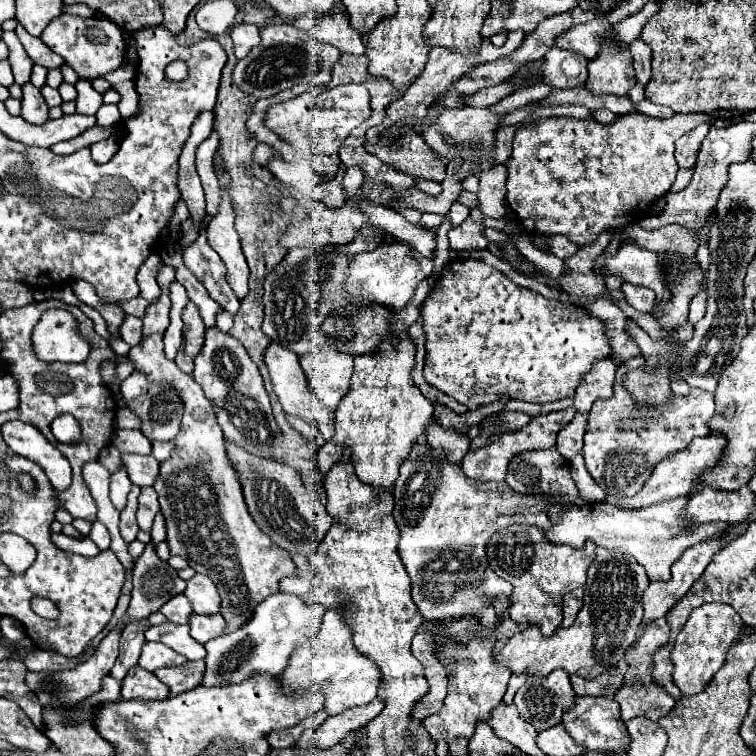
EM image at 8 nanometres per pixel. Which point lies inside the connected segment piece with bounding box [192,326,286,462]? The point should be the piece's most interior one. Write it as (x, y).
(224, 371)

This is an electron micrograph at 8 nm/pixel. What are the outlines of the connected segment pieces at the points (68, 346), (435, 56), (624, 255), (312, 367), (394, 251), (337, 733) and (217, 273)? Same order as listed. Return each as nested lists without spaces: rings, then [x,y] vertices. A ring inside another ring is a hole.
[[[48,310],[32,332],[34,356],[42,362],[84,362],[90,354],[88,342],[78,334],[76,318],[66,310]]]
[[[521,29],[508,31],[507,42],[500,48],[492,46],[490,40],[486,38],[486,40],[482,42],[482,48],[480,48],[480,52],[478,52],[476,56],[454,54],[454,52],[448,52],[446,48],[434,48],[434,50],[430,50],[428,62],[426,62],[426,68],[424,68],[422,76],[404,92],[402,98],[394,100],[394,102],[386,108],[386,118],[382,120],[382,124],[378,124],[378,126],[374,126],[374,128],[370,128],[370,130],[366,132],[366,144],[376,144],[376,142],[378,142],[378,136],[382,136],[382,132],[384,132],[390,124],[408,124],[408,126],[412,126],[412,124],[414,124],[416,120],[420,120],[422,116],[426,118],[430,104],[434,104],[434,100],[440,98],[440,96],[446,92],[446,88],[448,88],[454,80],[458,80],[458,76],[462,76],[462,72],[468,72],[470,68],[474,68],[474,66],[478,66],[478,64],[492,62],[492,60],[496,60],[496,58],[500,58],[500,56],[511,54],[520,46],[525,36],[526,33]]]
[[[624,242],[614,254],[600,254],[594,260],[594,270],[602,276],[622,276],[622,282],[640,284],[658,294],[658,298],[668,298],[668,288],[662,282],[664,268],[656,252],[644,250],[634,242]]]
[[[318,348],[314,356],[318,358],[318,372],[316,358],[300,358],[306,380],[318,400],[326,404],[330,412],[334,412],[350,388],[352,356],[336,352],[334,348]]]
[[[382,244],[372,252],[362,252],[354,258],[346,270],[344,290],[360,300],[374,300],[386,308],[402,310],[412,300],[418,284],[424,280],[424,272],[414,258],[414,248],[406,244]]]
[[[374,698],[370,704],[366,706],[358,706],[358,708],[350,708],[342,714],[334,714],[328,716],[318,728],[308,730],[300,736],[300,740],[296,742],[298,748],[330,748],[334,744],[338,744],[348,732],[366,726],[372,718],[376,718],[384,708],[384,700],[382,698]]]
[[[205,228],[200,230],[200,236],[192,244],[182,248],[182,258],[186,268],[204,284],[210,298],[216,300],[226,312],[234,316],[234,312],[238,312],[240,302],[236,300],[232,288],[226,282],[225,265],[206,240]]]

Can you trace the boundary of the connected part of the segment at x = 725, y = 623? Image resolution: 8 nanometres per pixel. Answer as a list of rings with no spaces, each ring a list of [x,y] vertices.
[[[702,604],[700,608],[692,610],[688,622],[684,624],[682,632],[676,638],[674,650],[672,650],[672,660],[674,660],[674,682],[682,690],[684,696],[692,696],[702,692],[714,676],[714,672],[720,670],[720,666],[726,660],[728,648],[734,644],[738,638],[738,630],[742,628],[742,620],[734,608],[726,604]]]

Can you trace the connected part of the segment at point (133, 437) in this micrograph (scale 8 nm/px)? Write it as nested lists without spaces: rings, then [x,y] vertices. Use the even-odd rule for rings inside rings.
[[[116,428],[114,436],[112,436],[112,444],[120,450],[120,452],[134,452],[134,454],[150,454],[150,442],[146,440],[146,436],[142,436],[140,430],[122,430]]]

